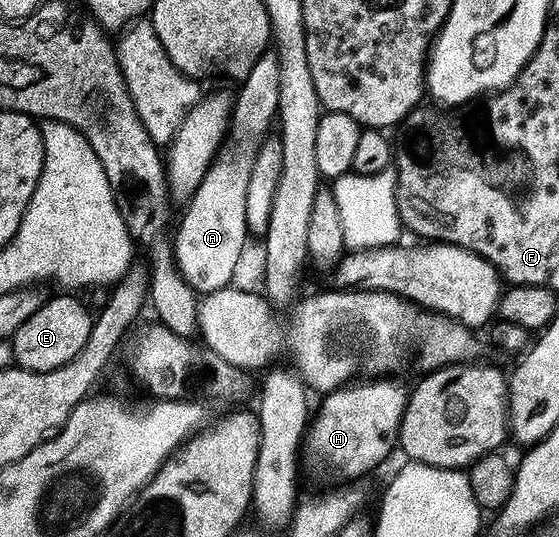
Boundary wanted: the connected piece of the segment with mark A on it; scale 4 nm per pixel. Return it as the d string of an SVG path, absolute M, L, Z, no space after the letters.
M267 50L265 54L252 66L246 79L241 81L238 92L238 100L233 101L230 114L230 126L228 129L229 144L225 147L223 154L215 159L206 172L206 177L198 186L189 202L185 205L186 213L178 224L178 233L172 236L172 247L174 249L174 263L187 284L194 289L195 293L205 294L215 292L227 287L242 260L242 251L246 248L246 191L250 181L250 171L254 165L254 158L260 147L260 138L267 135L270 123L275 123L278 115L278 58L273 51Z

